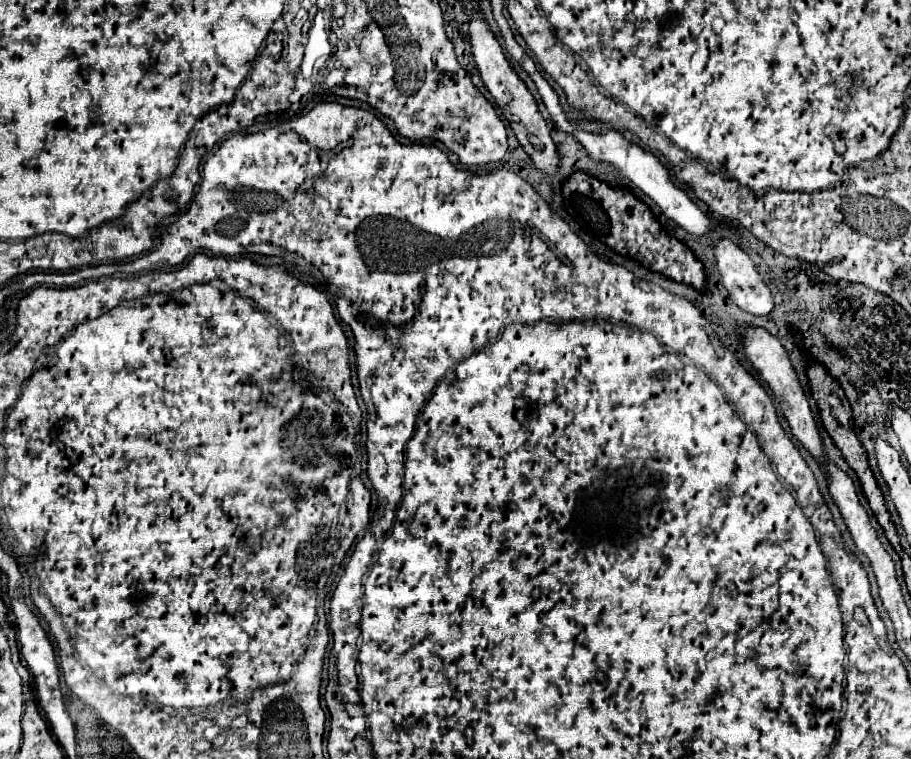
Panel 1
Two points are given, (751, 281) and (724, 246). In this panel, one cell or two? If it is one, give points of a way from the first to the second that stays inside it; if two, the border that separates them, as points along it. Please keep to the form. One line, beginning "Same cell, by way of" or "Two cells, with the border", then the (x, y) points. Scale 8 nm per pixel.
Same cell, by way of (734, 264)

